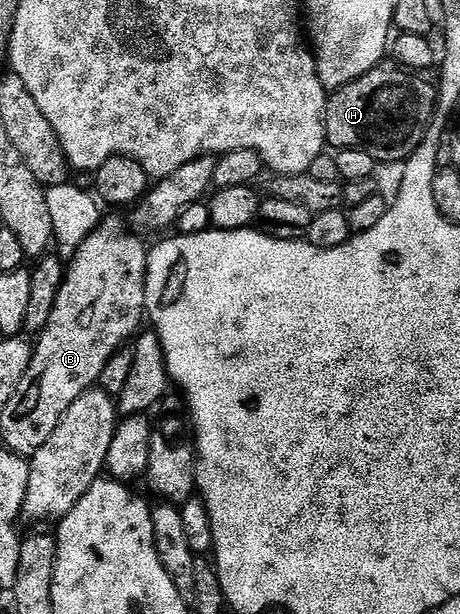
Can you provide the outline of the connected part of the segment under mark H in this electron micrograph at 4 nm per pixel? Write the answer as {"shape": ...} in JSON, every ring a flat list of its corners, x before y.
{"shape":[[397,65,386,66,373,67,368,73,364,73,364,77,354,79,327,98,326,142,331,148,358,147,361,151,367,151,375,161,384,163,409,160,414,150,422,144,426,131,433,121,438,88,433,82,425,83,422,80,425,78]]}

